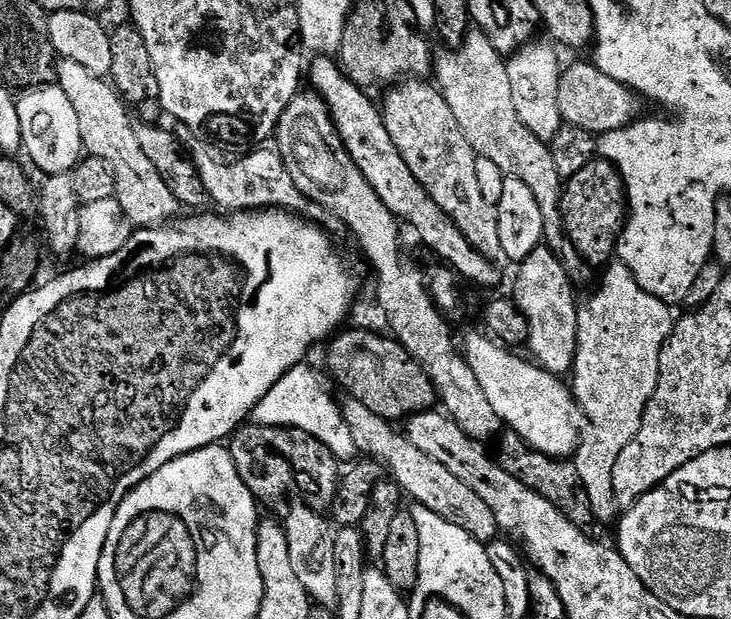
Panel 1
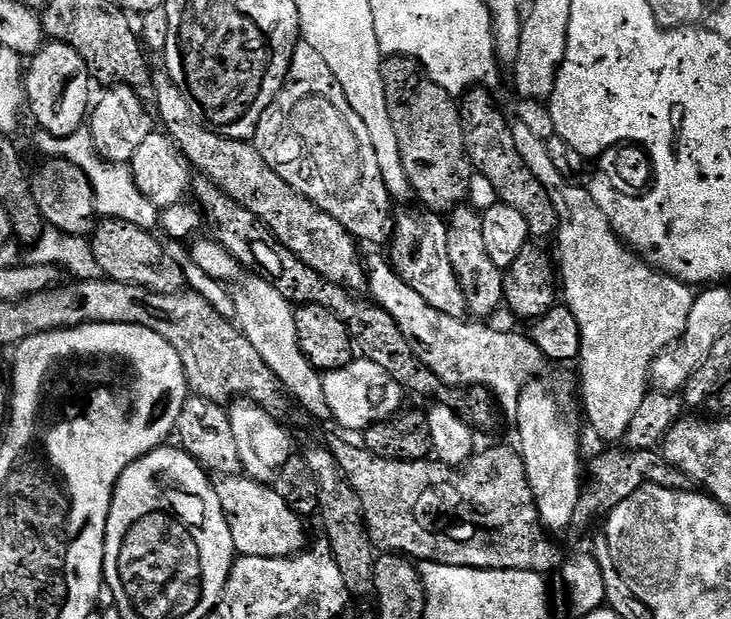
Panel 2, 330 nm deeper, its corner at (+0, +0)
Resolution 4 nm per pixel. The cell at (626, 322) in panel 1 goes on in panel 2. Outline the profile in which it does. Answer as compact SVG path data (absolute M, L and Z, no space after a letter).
M519 122L512 124L514 146L522 154L522 162L530 166L534 178L552 195L558 221L560 244L568 248L564 252L564 261L558 264L562 277L562 300L569 310L578 318L578 330L582 330L582 350L578 367L584 375L584 410L592 428L604 440L623 441L630 429L643 399L650 391L652 364L661 354L667 353L671 344L687 333L687 318L690 317L694 292L683 280L667 276L658 268L652 267L647 260L636 255L611 228L605 214L594 202L587 187L579 188L558 172L550 160L545 141L538 138L529 126Z

